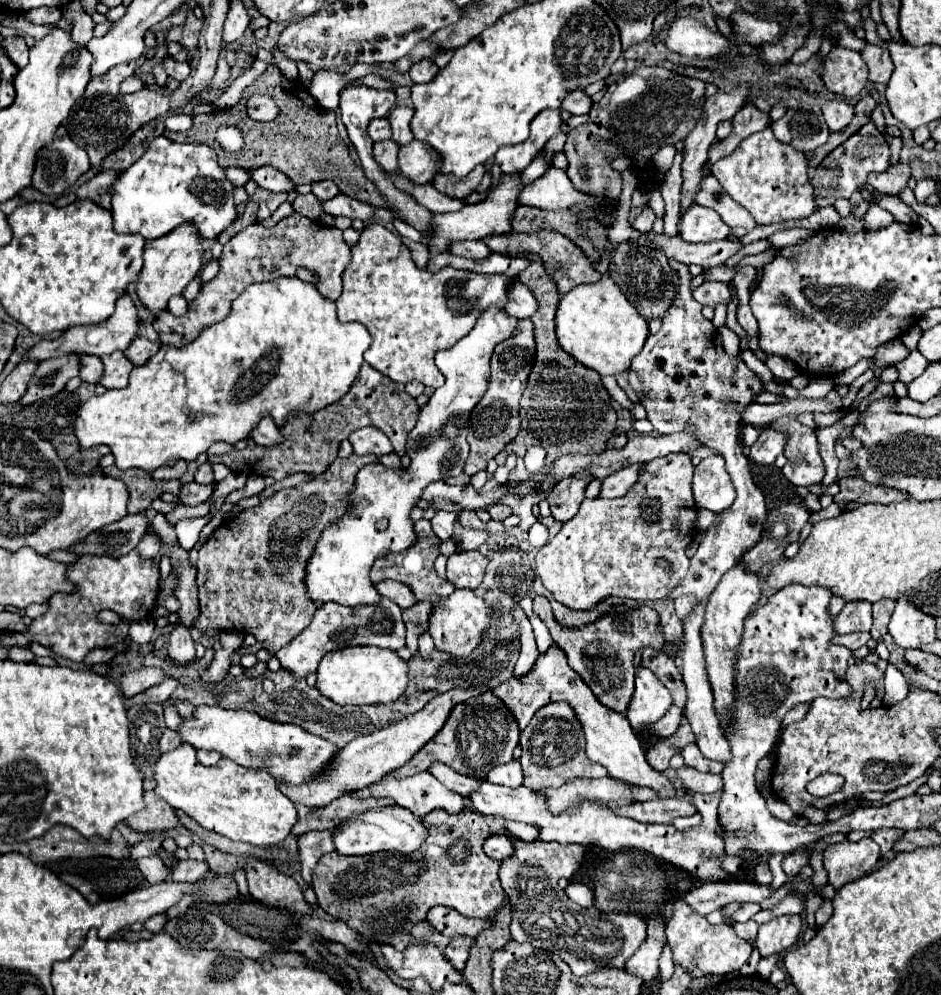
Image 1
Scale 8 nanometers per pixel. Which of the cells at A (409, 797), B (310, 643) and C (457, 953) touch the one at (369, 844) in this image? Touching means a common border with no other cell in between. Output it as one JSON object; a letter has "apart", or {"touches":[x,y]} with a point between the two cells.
{"A":{"touches":[409,810]},"B":"apart","C":"apart"}

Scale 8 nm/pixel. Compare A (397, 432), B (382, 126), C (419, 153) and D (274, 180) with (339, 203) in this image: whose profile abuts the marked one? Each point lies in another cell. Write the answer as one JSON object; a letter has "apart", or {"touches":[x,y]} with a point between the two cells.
{"A":"apart","B":"apart","C":"apart","D":"apart"}

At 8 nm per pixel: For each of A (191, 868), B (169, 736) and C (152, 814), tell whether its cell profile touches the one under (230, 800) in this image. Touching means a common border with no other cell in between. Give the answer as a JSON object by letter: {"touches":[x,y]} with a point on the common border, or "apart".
{"A":"apart","B":{"touches":[172,750]},"C":{"touches":[164,800]}}

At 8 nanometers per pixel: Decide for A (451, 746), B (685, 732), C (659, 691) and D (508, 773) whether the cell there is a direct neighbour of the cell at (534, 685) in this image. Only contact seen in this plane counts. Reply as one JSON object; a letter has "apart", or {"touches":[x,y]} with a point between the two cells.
{"A":{"touches":[507,708]},"B":{"touches":[650,764]},"C":{"touches":[630,724]},"D":"apart"}

